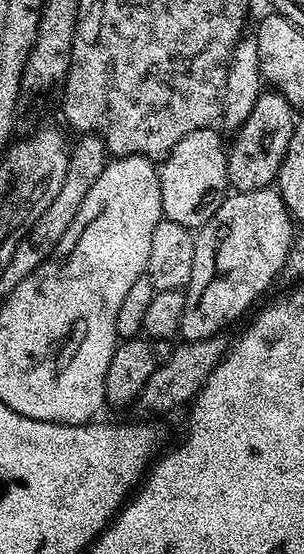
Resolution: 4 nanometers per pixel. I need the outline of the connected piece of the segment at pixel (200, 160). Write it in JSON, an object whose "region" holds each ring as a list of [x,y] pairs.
{"region":[[[215,126],[194,129],[159,164],[163,218],[189,229],[199,229],[214,217],[218,205],[229,194],[226,139],[224,143],[225,136],[216,130]]]}

